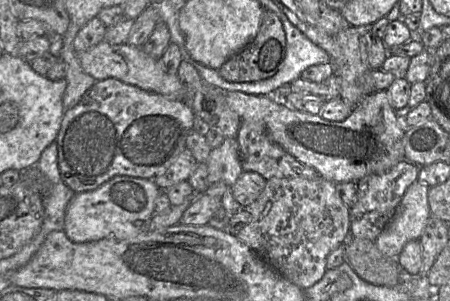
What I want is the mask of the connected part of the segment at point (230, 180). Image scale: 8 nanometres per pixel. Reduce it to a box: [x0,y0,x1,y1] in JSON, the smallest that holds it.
[206,138,243,188]

